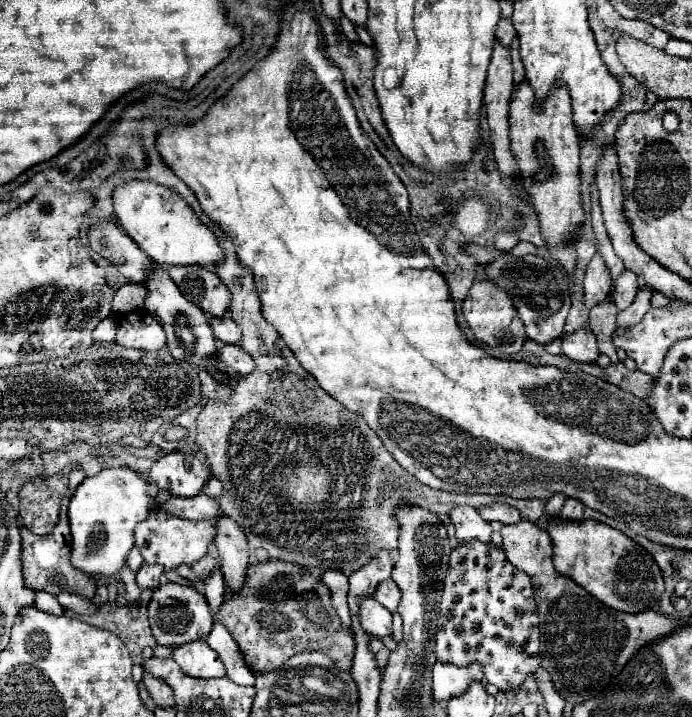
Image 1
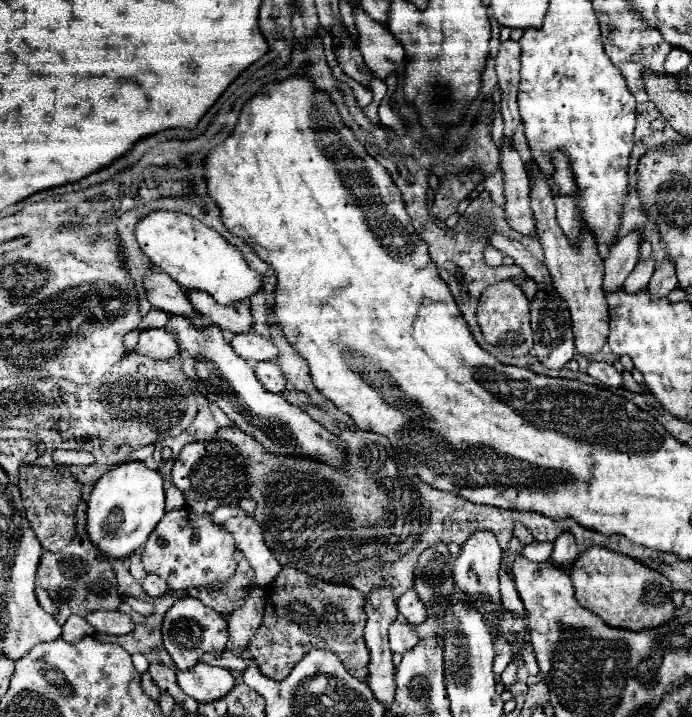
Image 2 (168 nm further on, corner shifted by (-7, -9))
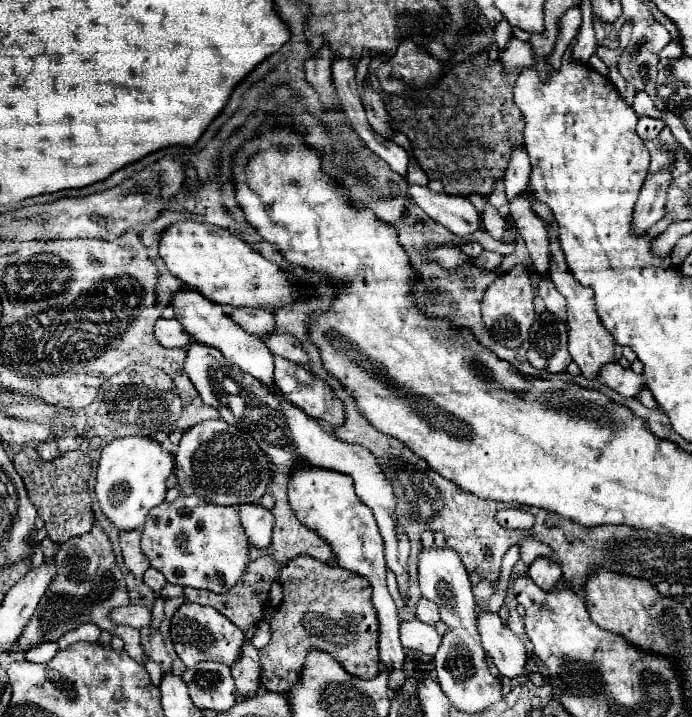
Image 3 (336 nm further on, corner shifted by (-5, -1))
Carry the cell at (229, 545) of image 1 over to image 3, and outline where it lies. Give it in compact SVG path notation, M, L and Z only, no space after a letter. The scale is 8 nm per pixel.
M253 624L251 628L245 630L245 642L243 642L239 660L235 660L235 664L231 666L233 680L235 680L237 692L241 696L253 696L257 692L257 680L261 676L259 654L251 644L251 638L253 638L255 632L257 632L257 624Z

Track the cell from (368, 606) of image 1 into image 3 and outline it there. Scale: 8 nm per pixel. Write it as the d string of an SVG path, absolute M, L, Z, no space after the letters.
M403 620L399 628L399 640L405 648L423 652L427 656L433 656L441 644L441 636L435 632L435 628L419 620Z

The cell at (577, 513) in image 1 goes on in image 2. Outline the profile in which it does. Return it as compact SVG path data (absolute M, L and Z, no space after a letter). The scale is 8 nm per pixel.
M565 532L565 536L559 536L555 540L549 562L565 568L565 566L571 566L575 560L577 560L577 544L573 544L573 536L569 536L569 532Z

